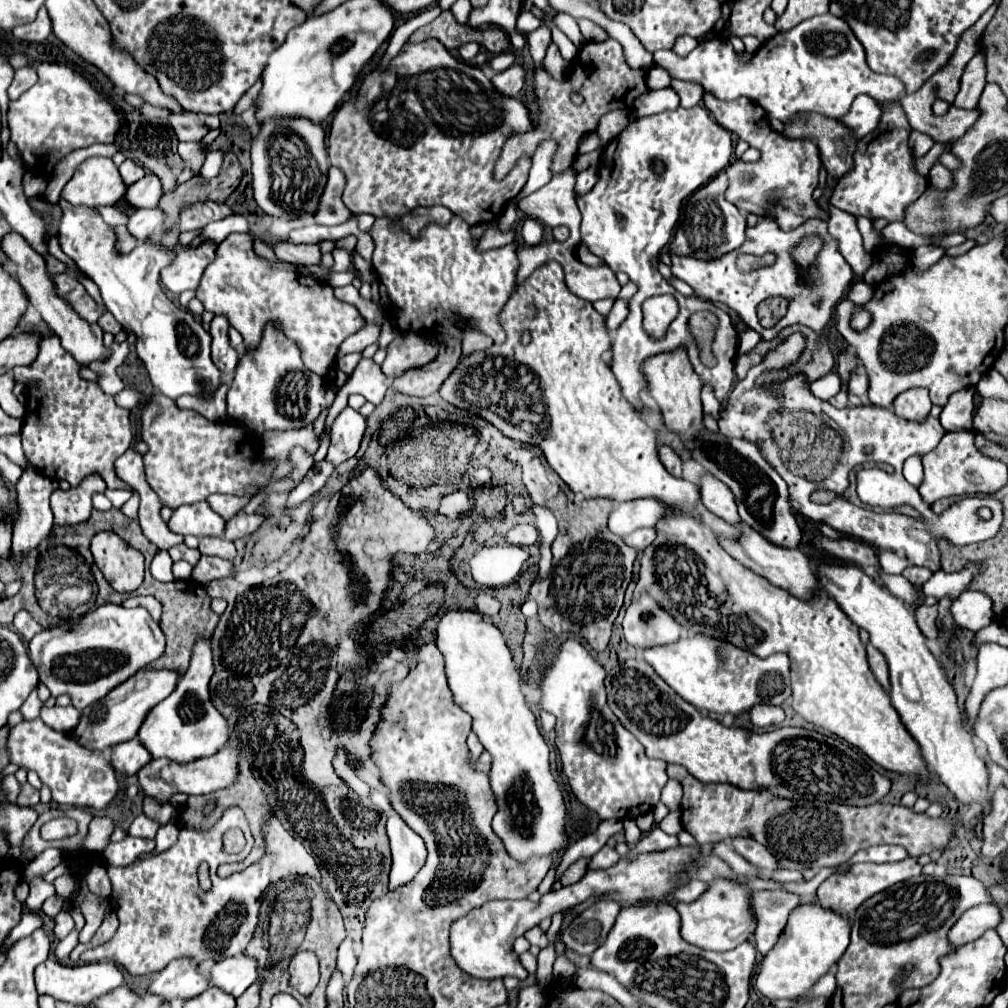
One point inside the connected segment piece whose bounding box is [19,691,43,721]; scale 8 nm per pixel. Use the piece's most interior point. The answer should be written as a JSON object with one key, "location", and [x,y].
{"location":[30,709]}

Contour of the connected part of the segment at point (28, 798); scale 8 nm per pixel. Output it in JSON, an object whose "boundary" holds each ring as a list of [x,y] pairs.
{"boundary":[[[29,783],[21,785],[21,793],[17,797],[17,803],[23,807],[35,807],[39,803],[39,789],[31,787]]]}

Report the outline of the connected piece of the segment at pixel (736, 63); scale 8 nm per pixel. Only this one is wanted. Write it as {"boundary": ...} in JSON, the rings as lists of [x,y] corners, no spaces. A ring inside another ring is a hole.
{"boundary":[[[831,13],[817,15],[789,31],[777,33],[759,47],[749,63],[743,63],[725,39],[701,43],[687,57],[661,49],[653,53],[653,59],[669,69],[675,79],[695,81],[723,101],[749,97],[781,123],[799,113],[821,113],[829,119],[841,119],[861,93],[875,101],[897,101],[905,95],[905,87],[897,77],[879,75],[869,69],[863,45],[855,39],[849,25]]]}

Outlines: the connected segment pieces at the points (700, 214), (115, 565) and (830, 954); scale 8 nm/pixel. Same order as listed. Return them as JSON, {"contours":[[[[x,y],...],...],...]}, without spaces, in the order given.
{"contours":[[[[721,171],[709,183],[699,187],[685,205],[683,219],[675,231],[675,237],[669,243],[673,255],[681,257],[695,257],[695,259],[719,259],[729,251],[739,249],[745,243],[745,229],[747,219],[739,213],[739,209],[725,199],[727,189],[727,175]]],[[[103,531],[91,541],[91,553],[109,585],[119,593],[131,593],[143,583],[143,555],[119,535]]],[[[807,901],[793,909],[789,923],[781,933],[781,939],[775,943],[773,951],[765,955],[759,963],[755,975],[755,987],[767,999],[793,999],[811,991],[819,977],[823,977],[845,953],[849,945],[849,917],[837,911],[829,911],[819,905],[819,901]]]]}

